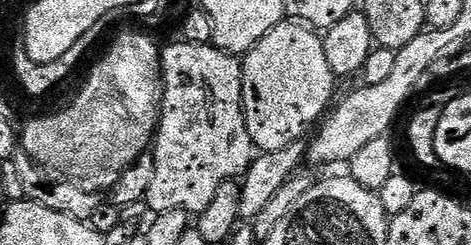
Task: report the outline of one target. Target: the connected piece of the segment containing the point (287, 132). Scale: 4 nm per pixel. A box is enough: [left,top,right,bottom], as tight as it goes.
[242,22,337,153]

